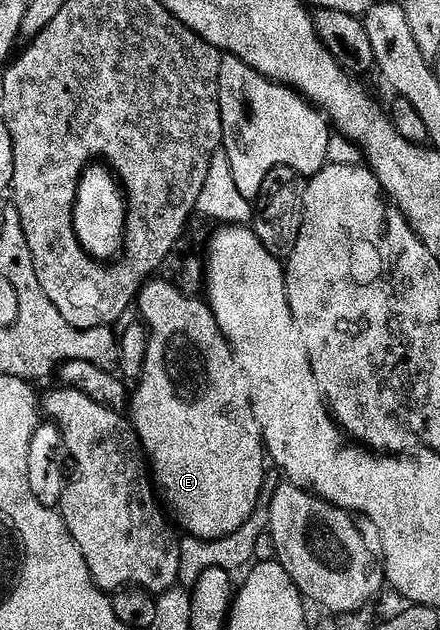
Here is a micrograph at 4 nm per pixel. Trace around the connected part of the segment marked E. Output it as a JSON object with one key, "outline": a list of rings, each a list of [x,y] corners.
{"outline":[[[150,280],[139,294],[139,309],[140,305],[142,317],[140,320],[149,331],[149,346],[145,366],[136,382],[136,385],[138,384],[137,393],[135,389],[131,397],[131,410],[133,409],[131,420],[133,428],[137,430],[137,438],[141,441],[141,448],[145,450],[145,456],[151,466],[152,480],[155,482],[168,512],[172,514],[176,524],[182,530],[185,528],[184,532],[188,536],[198,537],[204,541],[214,541],[220,537],[226,537],[239,531],[239,527],[243,527],[243,523],[247,523],[247,519],[251,519],[251,515],[257,510],[258,505],[262,504],[261,492],[265,489],[265,465],[267,466],[265,440],[261,438],[261,428],[253,410],[253,392],[249,386],[249,380],[247,375],[243,375],[237,357],[233,354],[228,339],[223,335],[213,310],[200,296],[187,296],[172,280],[171,282]]]}

